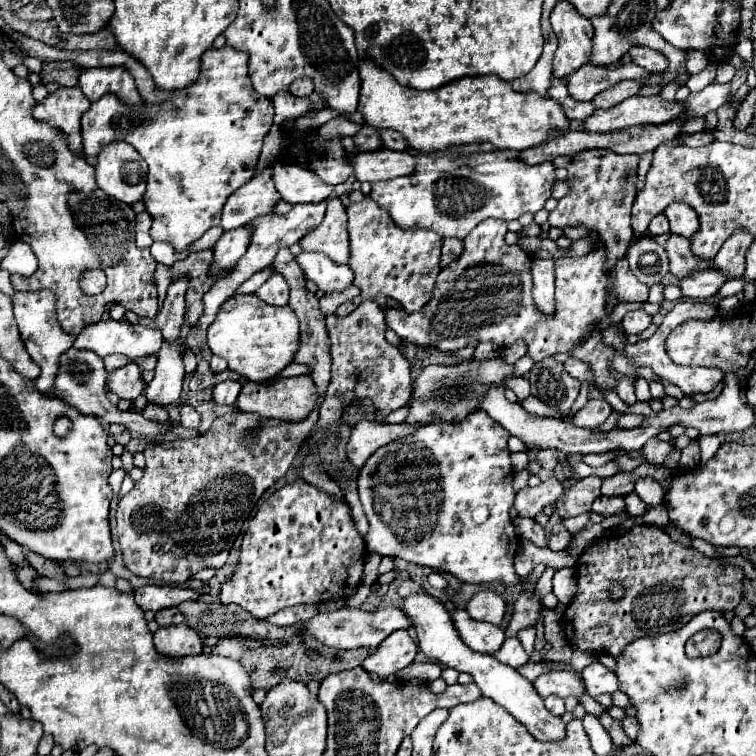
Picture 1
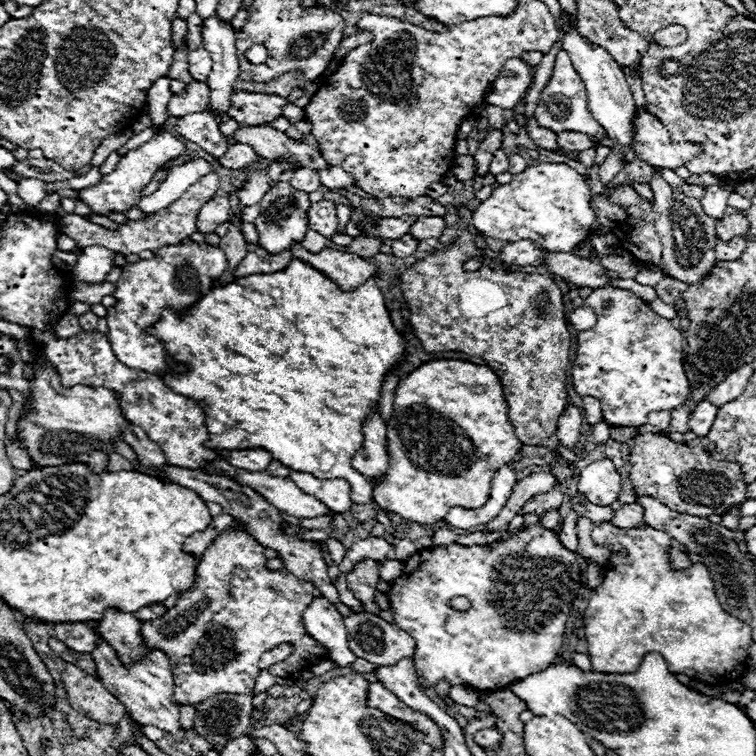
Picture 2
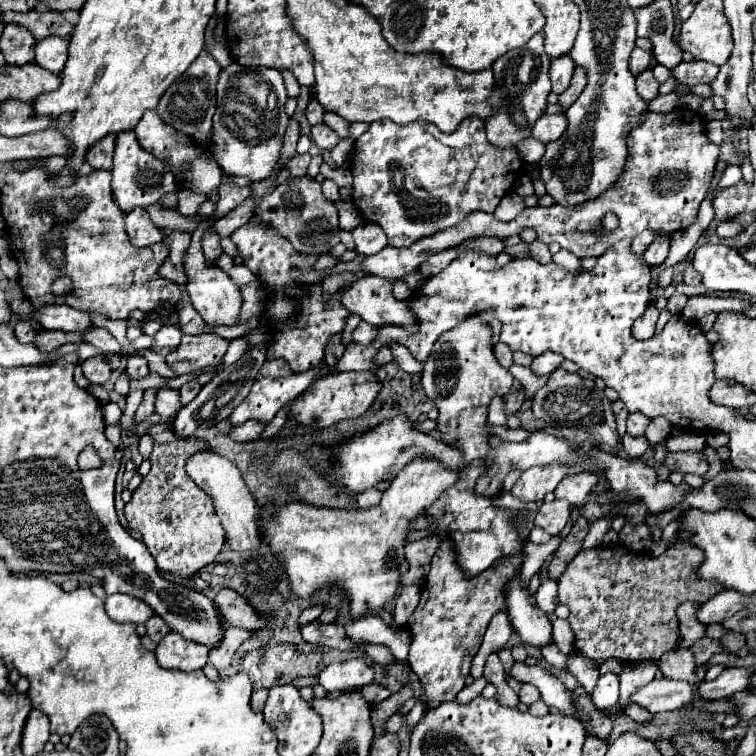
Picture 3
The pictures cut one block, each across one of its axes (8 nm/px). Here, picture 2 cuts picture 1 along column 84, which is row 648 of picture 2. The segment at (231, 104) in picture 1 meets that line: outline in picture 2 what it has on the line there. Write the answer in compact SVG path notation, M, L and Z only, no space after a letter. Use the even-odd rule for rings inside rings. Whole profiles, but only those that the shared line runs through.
M114 608L106 610L104 618L98 620L100 636L118 652L120 662L126 666L136 664L142 660L142 656L146 656L146 652L154 650L142 640L140 628L142 620L138 620L134 614L118 612Z

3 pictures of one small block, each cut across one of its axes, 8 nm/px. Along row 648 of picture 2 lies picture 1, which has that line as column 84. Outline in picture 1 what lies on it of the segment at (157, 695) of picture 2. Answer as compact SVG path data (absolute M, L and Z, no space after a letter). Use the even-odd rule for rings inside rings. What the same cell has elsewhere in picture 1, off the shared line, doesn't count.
M58 88L54 94L48 94L46 100L38 102L34 108L34 118L50 124L66 136L68 148L78 154L82 152L80 138L80 120L82 114L90 108L90 100L82 90L76 88Z

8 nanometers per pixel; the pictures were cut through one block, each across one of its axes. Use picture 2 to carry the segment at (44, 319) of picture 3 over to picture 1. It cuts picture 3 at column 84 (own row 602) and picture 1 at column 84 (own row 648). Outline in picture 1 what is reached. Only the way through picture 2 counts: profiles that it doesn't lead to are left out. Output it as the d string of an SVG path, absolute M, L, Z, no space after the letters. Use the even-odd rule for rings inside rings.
M106 320L106 322L96 322L88 324L82 328L82 332L76 336L74 348L76 350L90 350L98 354L100 358L108 354L124 354L128 360L138 360L144 356L156 356L162 348L162 332L156 326L140 326L140 324L130 324L124 320Z

